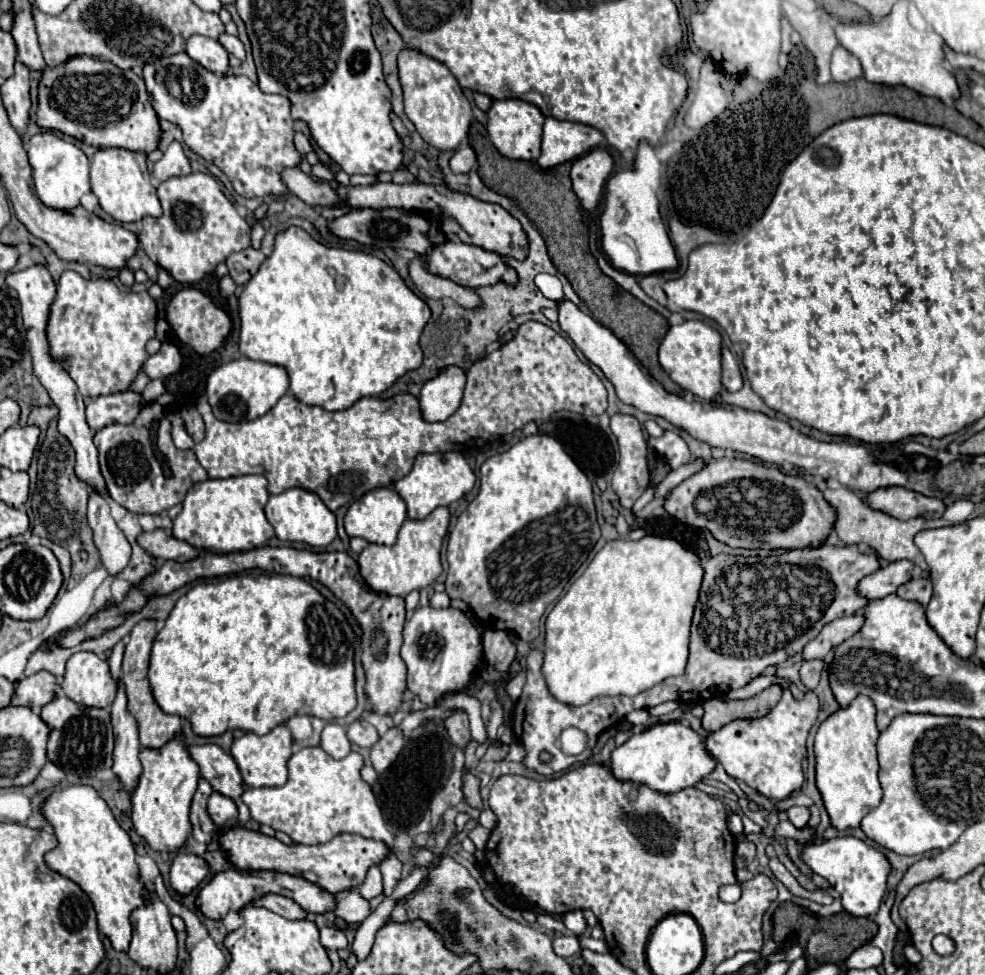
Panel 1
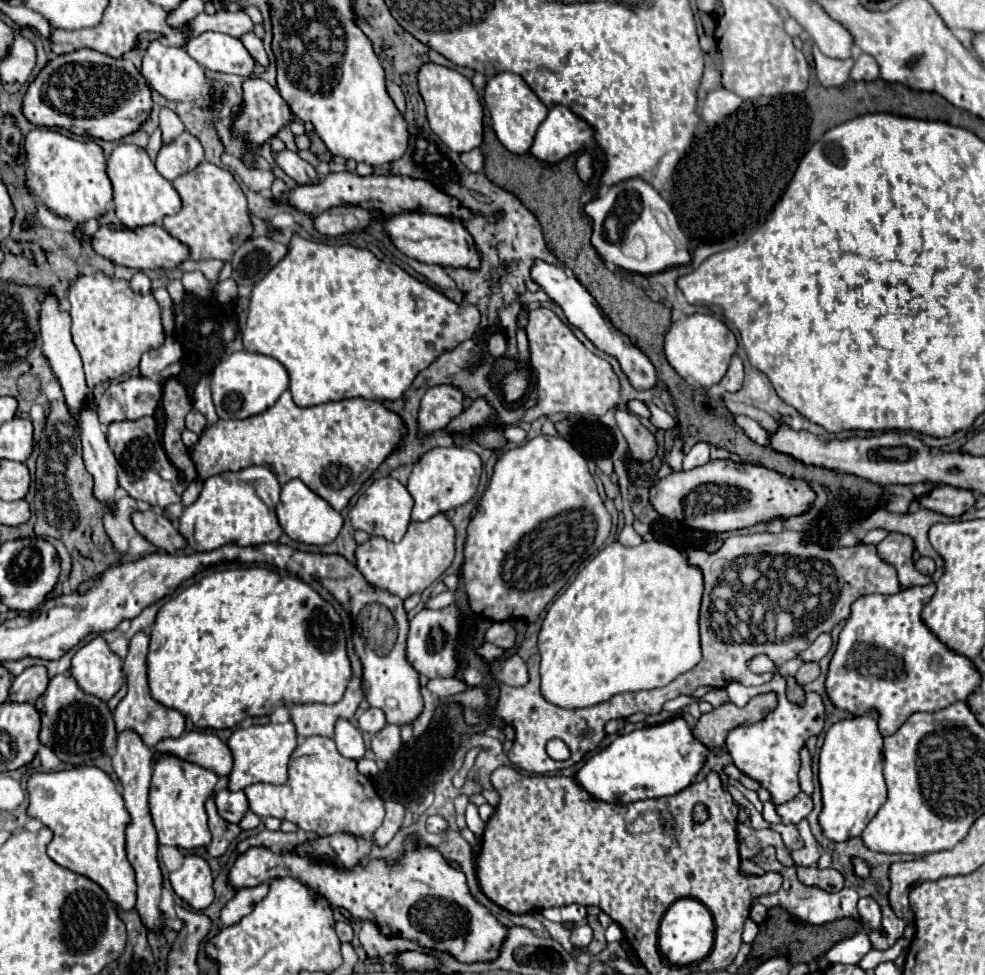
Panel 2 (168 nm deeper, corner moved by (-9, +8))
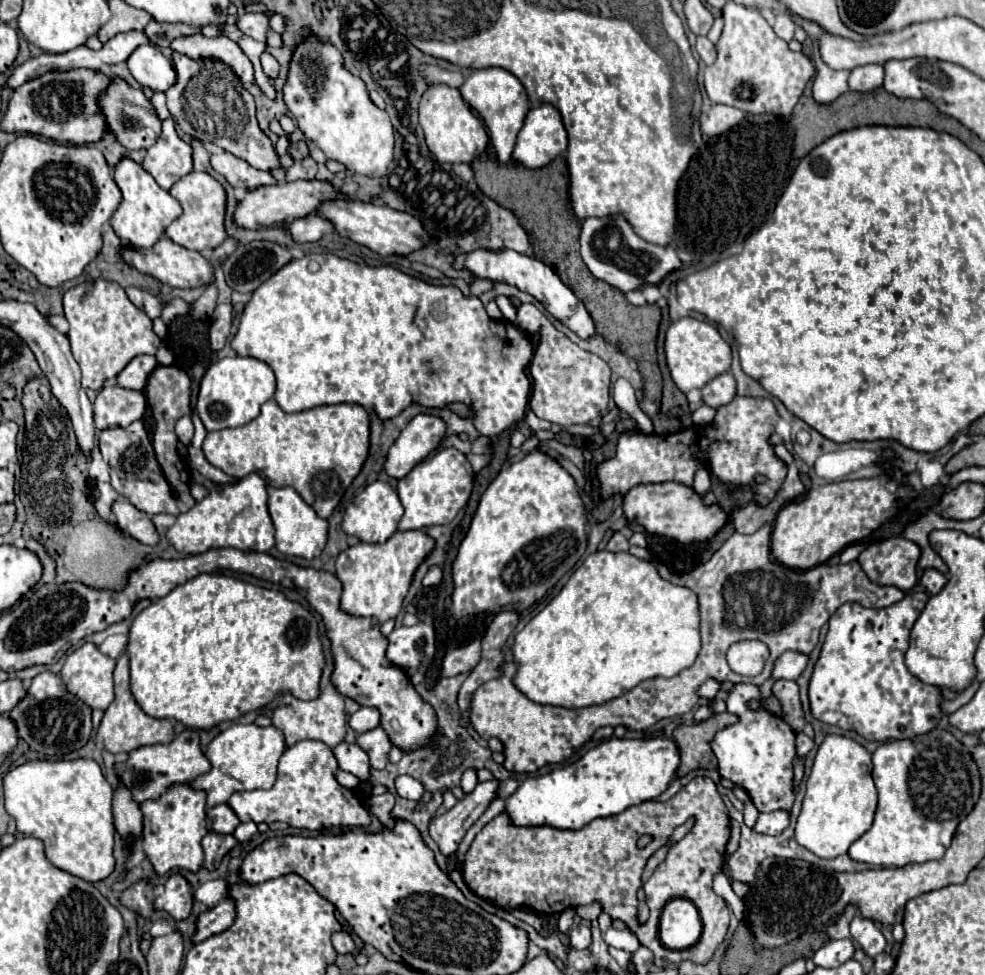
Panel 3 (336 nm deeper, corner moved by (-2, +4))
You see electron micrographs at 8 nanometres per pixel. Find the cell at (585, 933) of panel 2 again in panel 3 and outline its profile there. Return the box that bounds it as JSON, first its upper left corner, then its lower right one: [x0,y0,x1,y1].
[568,926,592,950]

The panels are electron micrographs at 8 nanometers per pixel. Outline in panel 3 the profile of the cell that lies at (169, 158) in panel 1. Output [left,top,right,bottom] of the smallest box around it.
[142,118,192,190]

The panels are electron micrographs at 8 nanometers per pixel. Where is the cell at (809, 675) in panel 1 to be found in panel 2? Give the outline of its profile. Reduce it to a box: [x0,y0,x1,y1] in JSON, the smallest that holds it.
[795,662,819,686]

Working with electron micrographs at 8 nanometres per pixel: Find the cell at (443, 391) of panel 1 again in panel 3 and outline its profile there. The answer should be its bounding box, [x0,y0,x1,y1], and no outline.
[384,414,446,478]

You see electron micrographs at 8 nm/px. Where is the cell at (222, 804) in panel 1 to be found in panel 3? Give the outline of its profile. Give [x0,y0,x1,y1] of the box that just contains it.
[206,804,240,834]

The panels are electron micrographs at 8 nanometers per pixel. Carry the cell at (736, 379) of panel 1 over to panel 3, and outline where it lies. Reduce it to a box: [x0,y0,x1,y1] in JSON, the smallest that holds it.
[702,372,736,408]

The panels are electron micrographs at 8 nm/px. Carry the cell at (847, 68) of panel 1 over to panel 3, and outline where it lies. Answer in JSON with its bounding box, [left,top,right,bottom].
[850,64,884,92]

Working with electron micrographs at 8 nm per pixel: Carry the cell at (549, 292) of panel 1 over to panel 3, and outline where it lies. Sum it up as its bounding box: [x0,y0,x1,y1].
[454,250,596,340]

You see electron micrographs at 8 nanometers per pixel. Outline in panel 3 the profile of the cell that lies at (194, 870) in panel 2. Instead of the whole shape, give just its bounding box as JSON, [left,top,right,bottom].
[154,874,194,920]

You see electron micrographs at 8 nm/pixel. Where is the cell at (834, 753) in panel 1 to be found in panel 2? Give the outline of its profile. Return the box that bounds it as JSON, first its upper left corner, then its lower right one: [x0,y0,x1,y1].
[817,712,887,842]

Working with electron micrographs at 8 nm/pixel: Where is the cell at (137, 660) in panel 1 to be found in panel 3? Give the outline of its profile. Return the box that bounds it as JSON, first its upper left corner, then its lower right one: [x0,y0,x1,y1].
[98,654,174,754]

